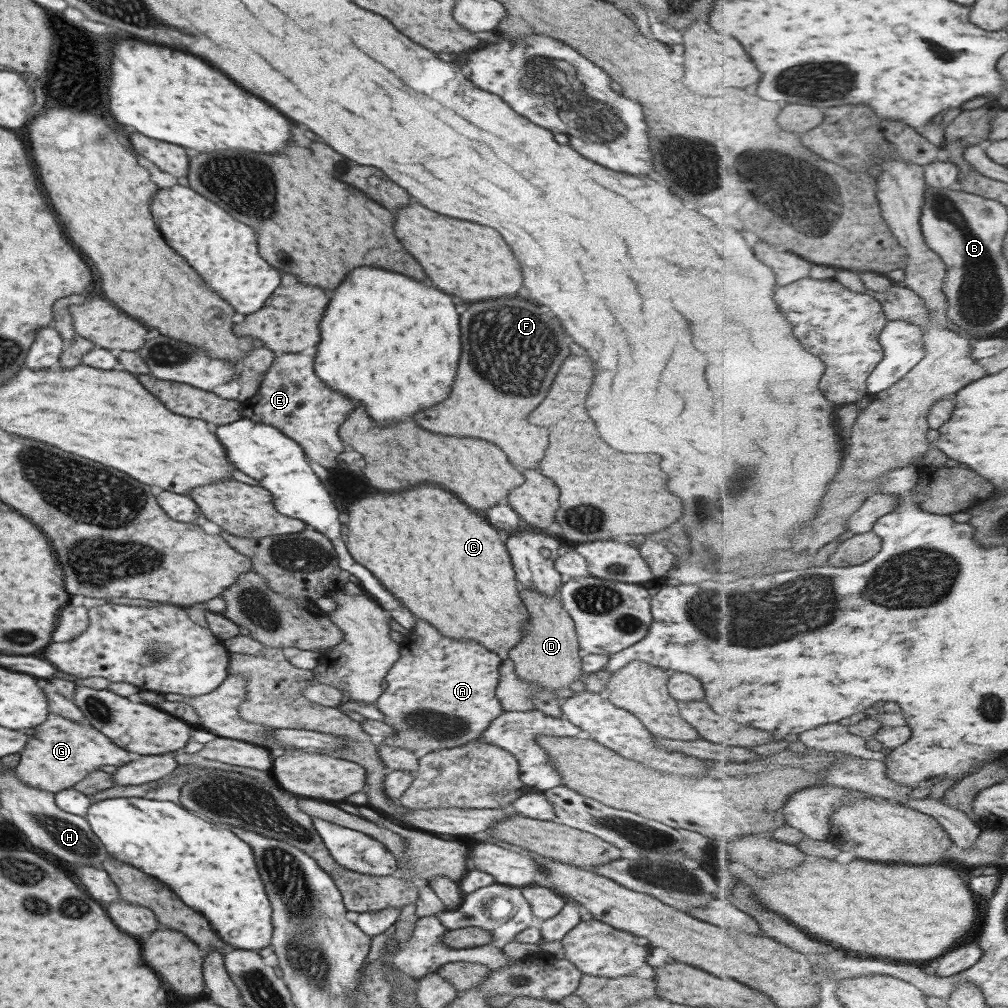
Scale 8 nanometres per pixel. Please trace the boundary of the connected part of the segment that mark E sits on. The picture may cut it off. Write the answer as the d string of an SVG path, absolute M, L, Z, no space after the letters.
M286 354L276 357L265 372L258 392L242 402L243 416L254 422L275 426L304 449L312 462L324 469L336 468L336 456L347 447L338 434L354 404L328 388L316 375L312 356Z

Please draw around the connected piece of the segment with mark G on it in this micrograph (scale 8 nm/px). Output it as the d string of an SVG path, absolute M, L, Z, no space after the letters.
M49 714L47 719L34 727L34 734L28 744L21 750L19 764L15 773L19 781L28 786L53 793L66 790L98 770L100 766L122 766L131 760L140 758L110 742L104 734L94 730L88 723L79 723L57 714Z

